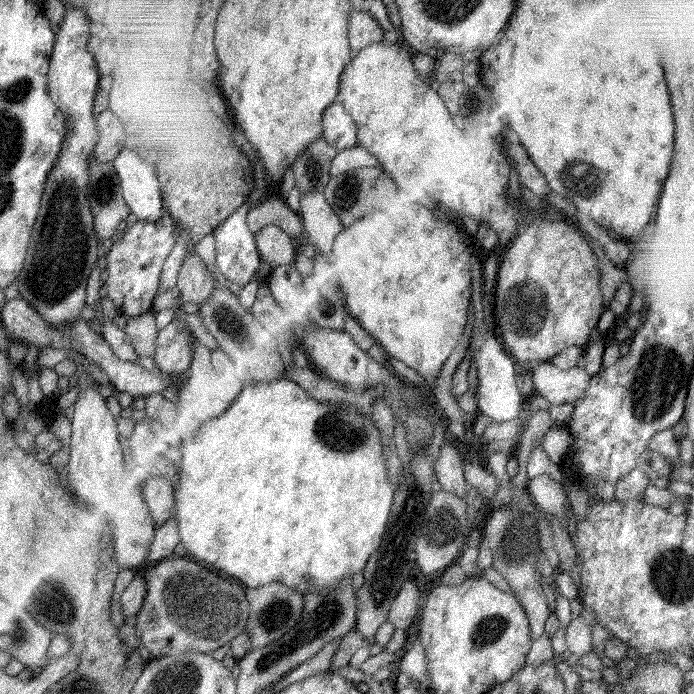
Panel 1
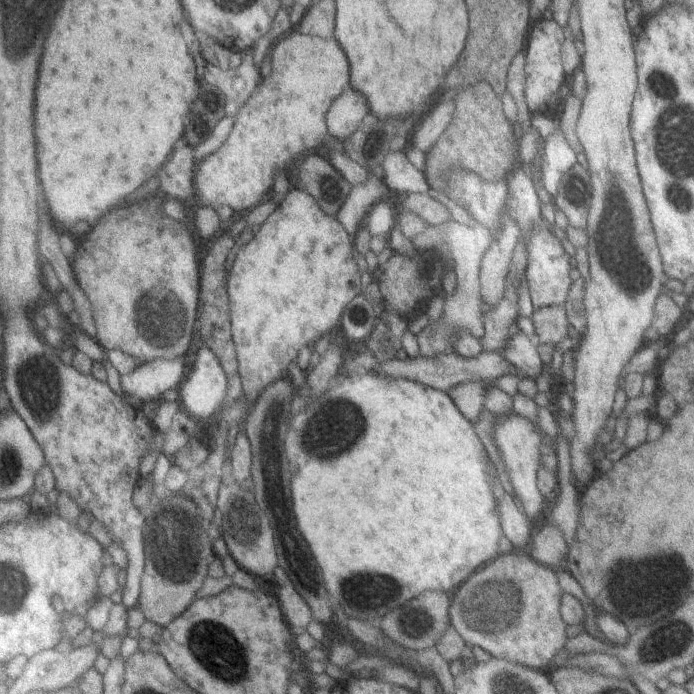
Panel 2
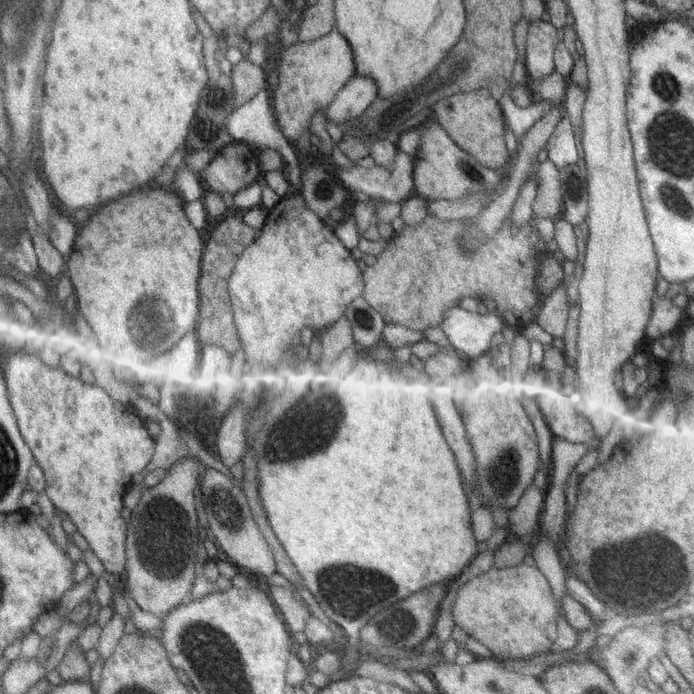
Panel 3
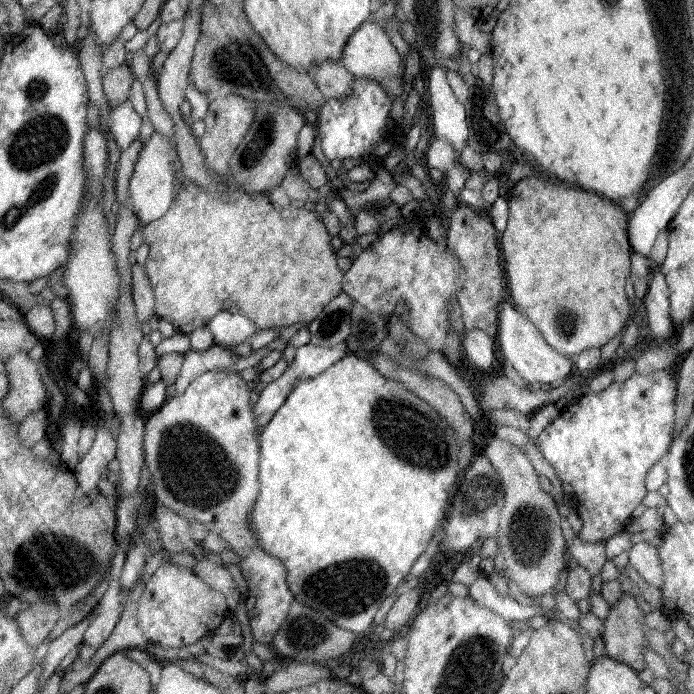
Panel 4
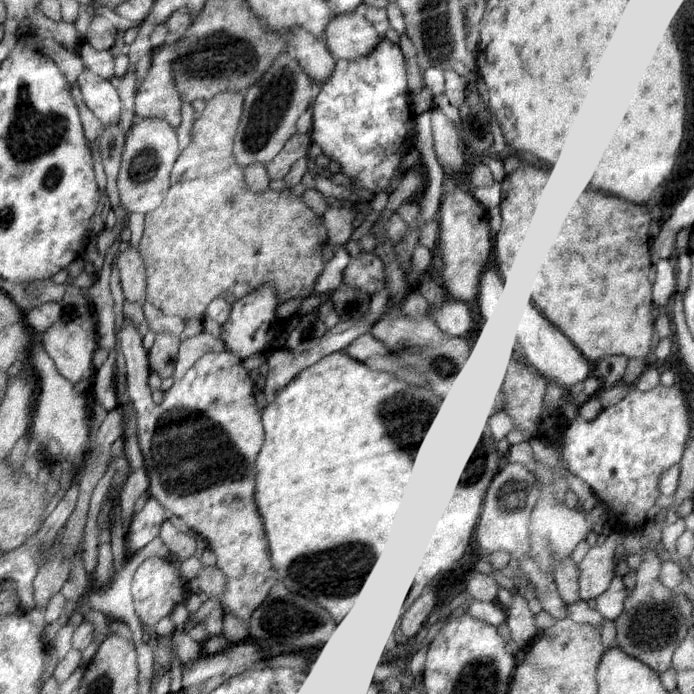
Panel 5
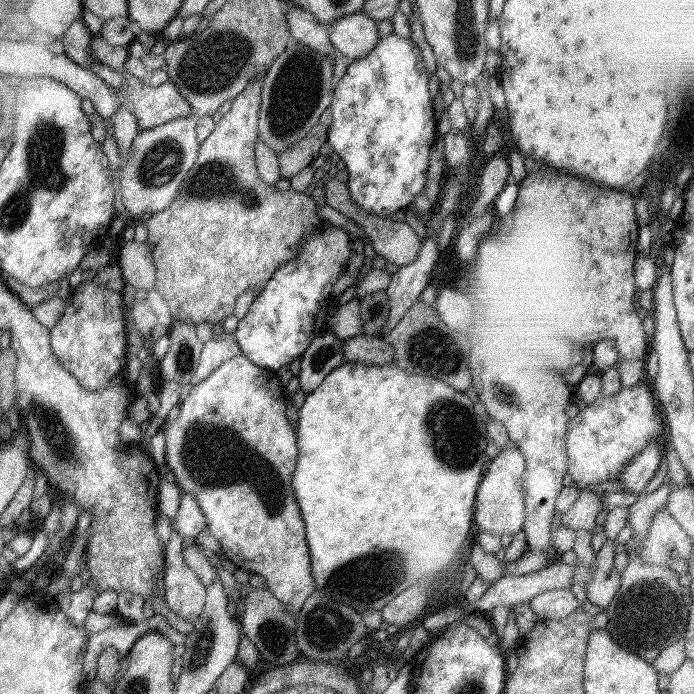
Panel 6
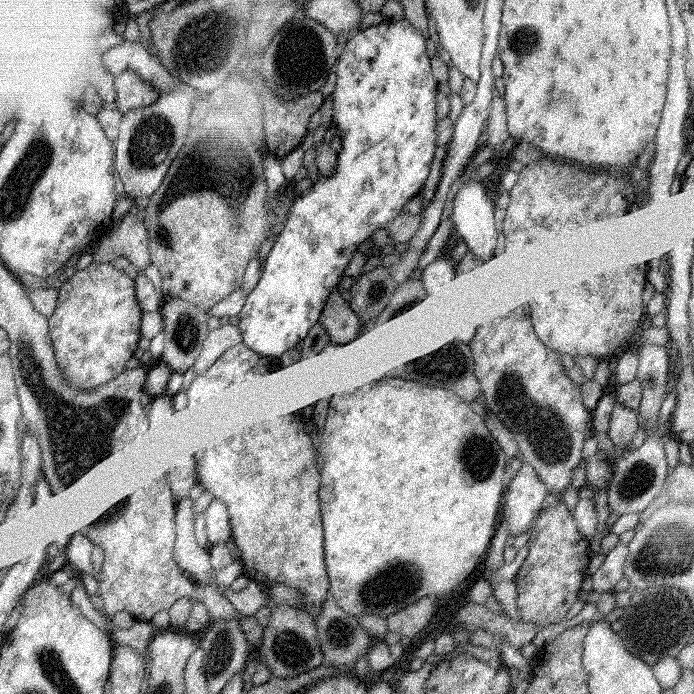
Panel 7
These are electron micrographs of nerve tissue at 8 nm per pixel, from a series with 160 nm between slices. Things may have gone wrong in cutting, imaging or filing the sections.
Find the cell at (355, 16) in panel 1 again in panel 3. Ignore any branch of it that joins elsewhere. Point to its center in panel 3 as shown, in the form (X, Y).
(316, 21)

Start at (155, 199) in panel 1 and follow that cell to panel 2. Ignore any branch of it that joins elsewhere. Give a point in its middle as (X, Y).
(556, 158)

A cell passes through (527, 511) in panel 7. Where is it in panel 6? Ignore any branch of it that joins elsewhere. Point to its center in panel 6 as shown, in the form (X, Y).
(500, 497)

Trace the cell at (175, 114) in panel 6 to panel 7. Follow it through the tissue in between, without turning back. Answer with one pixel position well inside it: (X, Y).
(133, 92)

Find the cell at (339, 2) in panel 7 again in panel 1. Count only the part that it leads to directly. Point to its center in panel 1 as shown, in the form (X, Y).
(405, 125)

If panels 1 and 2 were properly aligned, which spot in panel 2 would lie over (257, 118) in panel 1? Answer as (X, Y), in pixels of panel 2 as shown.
(431, 112)

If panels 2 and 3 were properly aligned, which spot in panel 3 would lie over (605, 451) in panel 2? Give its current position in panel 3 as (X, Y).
(600, 450)

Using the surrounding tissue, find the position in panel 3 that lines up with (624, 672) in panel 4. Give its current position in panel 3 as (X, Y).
(63, 671)

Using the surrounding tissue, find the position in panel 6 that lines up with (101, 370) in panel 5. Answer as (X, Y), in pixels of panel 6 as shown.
(106, 372)

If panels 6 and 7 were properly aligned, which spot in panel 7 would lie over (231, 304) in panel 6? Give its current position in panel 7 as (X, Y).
(226, 294)

